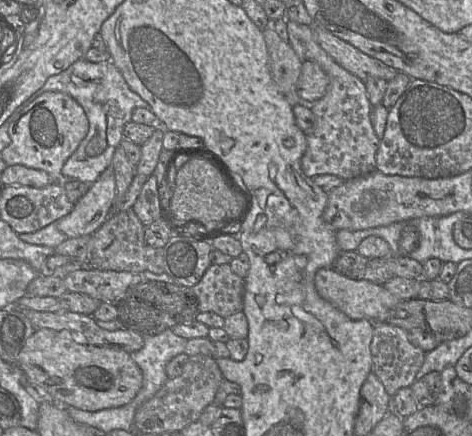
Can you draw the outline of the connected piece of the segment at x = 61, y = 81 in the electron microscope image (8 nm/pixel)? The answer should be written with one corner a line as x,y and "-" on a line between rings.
85,58
79,59
65,71
49,77
44,86
28,100
34,100
47,91
71,96
82,106
89,121
88,134
62,168
64,181
79,180
91,185
95,183
112,164
115,151
124,138
124,127
132,121
133,110
139,107
151,108
131,90
111,60
93,63

